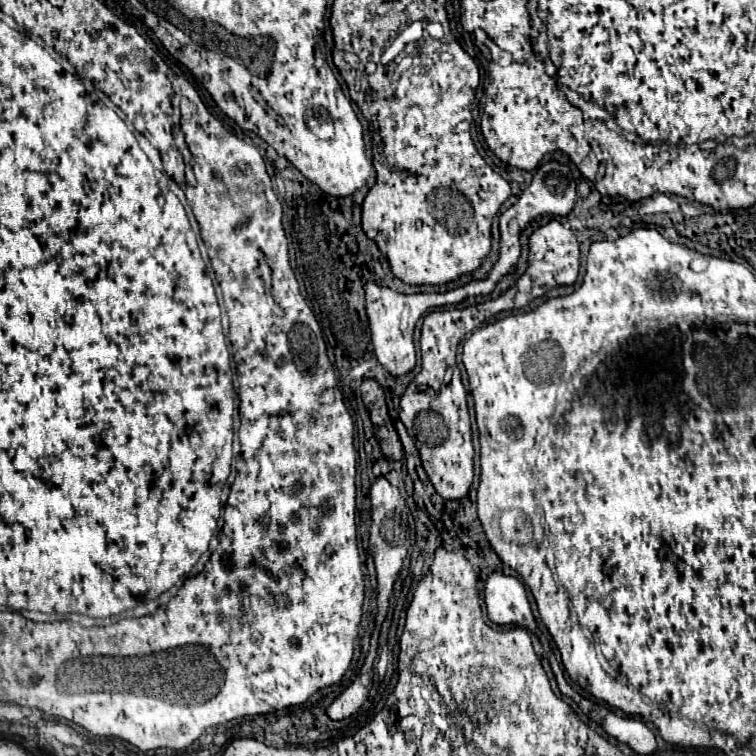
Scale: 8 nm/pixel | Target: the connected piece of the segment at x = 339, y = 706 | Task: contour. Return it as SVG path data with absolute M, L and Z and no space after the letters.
M355 681L349 689L345 689L327 709L327 715L335 721L339 719L347 719L349 715L353 715L361 705L363 701L367 699L369 695L369 687L363 685L361 681Z

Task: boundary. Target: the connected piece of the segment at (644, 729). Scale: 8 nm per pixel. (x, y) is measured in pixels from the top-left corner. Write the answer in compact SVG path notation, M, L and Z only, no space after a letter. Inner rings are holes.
M599 707L597 711L605 733L619 739L621 743L627 743L635 753L651 755L657 749L653 731L641 719L619 717L619 715L613 715L613 711L607 711L605 707Z

